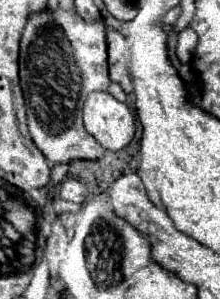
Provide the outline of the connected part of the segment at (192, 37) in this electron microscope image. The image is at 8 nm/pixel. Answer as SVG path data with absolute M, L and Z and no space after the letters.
M184 29L180 35L178 35L178 41L176 41L176 59L184 65L190 61L190 53L192 49L196 47L196 33L192 29Z

